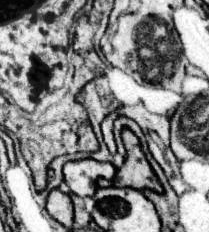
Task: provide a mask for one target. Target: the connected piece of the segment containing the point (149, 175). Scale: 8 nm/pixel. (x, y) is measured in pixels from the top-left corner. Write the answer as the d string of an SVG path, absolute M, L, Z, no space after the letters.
M122 129L122 141L126 145L126 161L112 179L112 185L132 189L162 189L156 173L140 149L138 137L130 129Z

